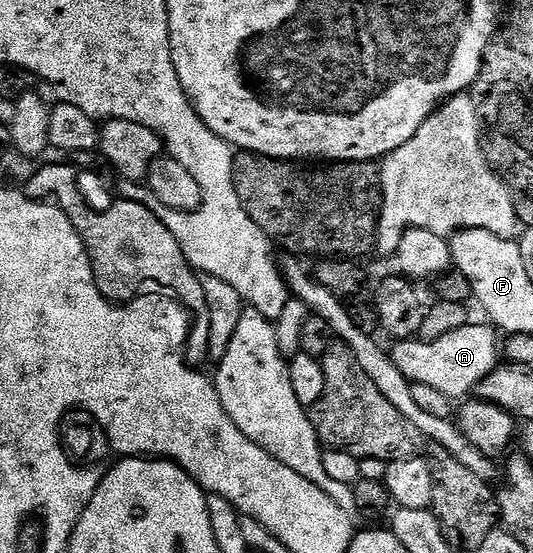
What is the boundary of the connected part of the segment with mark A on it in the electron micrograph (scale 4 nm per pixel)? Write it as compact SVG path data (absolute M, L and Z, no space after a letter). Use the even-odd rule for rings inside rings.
M470 324L459 328L459 332L447 332L447 336L439 336L439 340L431 340L430 342L420 340L398 341L397 347L392 347L391 357L399 368L399 372L403 372L403 376L407 376L409 382L427 384L428 387L443 392L444 396L452 400L464 399L466 396L472 395L481 381L499 365L499 358L497 358L498 331L492 325L484 325Z

